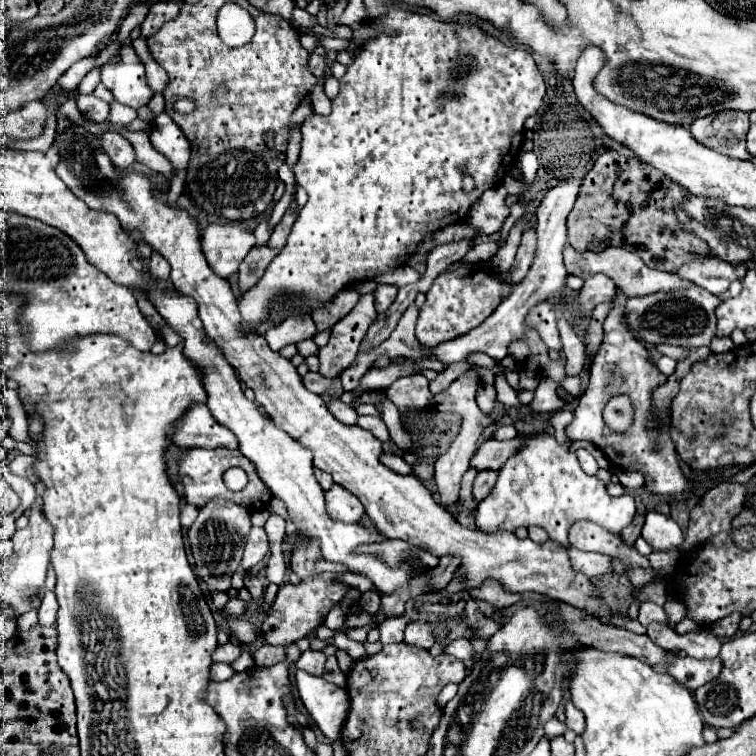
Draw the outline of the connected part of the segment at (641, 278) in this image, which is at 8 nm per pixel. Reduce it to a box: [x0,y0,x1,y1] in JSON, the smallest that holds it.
[565,245,693,297]

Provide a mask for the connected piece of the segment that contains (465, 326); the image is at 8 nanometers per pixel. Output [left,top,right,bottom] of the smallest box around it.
[415,263,511,347]

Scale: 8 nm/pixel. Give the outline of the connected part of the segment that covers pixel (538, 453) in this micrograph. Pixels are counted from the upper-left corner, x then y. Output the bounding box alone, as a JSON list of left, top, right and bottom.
[475,435,635,577]

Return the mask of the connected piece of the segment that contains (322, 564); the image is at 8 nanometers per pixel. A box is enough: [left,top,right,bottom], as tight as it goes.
[291,541,347,579]

